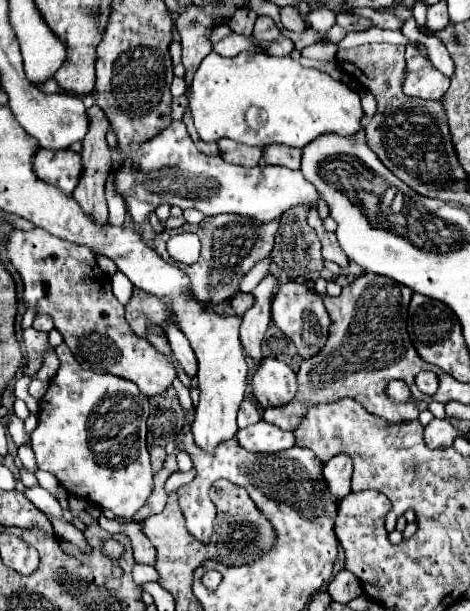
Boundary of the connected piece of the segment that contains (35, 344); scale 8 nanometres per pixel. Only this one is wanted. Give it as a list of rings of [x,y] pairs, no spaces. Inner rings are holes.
[[[34,327],[22,331],[22,341],[26,347],[26,365],[24,365],[24,375],[34,377],[38,369],[42,367],[42,351],[48,345],[48,335],[42,331],[36,331]]]

